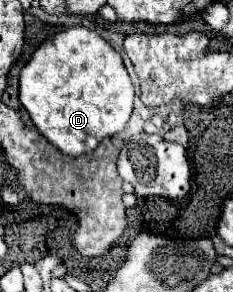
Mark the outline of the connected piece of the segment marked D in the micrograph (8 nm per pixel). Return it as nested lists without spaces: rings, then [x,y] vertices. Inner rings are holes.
[[[67,28],[57,32],[55,38],[45,40],[35,52],[33,58],[23,66],[19,74],[19,100],[29,112],[37,130],[63,154],[81,156],[99,146],[107,136],[121,132],[133,112],[133,84],[123,66],[121,56],[105,42],[99,34],[87,28]]]

